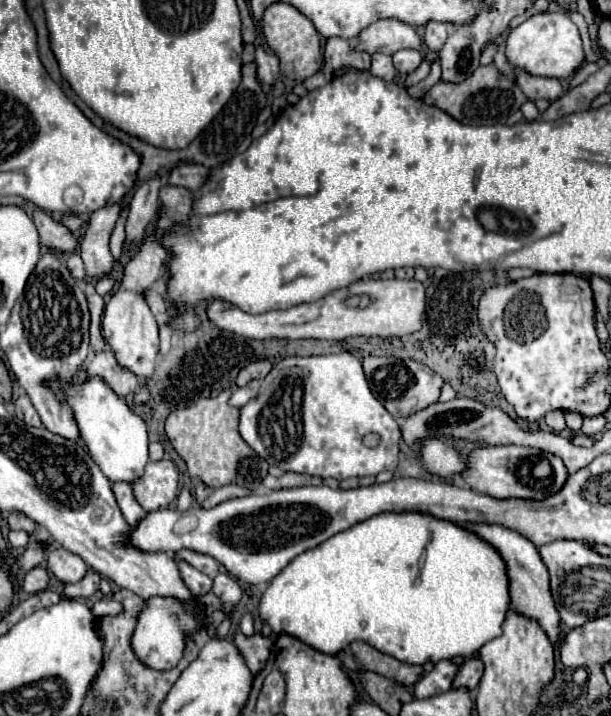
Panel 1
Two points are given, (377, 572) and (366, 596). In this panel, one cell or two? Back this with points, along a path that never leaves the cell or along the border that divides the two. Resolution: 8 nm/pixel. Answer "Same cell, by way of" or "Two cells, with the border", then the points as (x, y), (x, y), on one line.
Same cell, by way of (371, 583)

